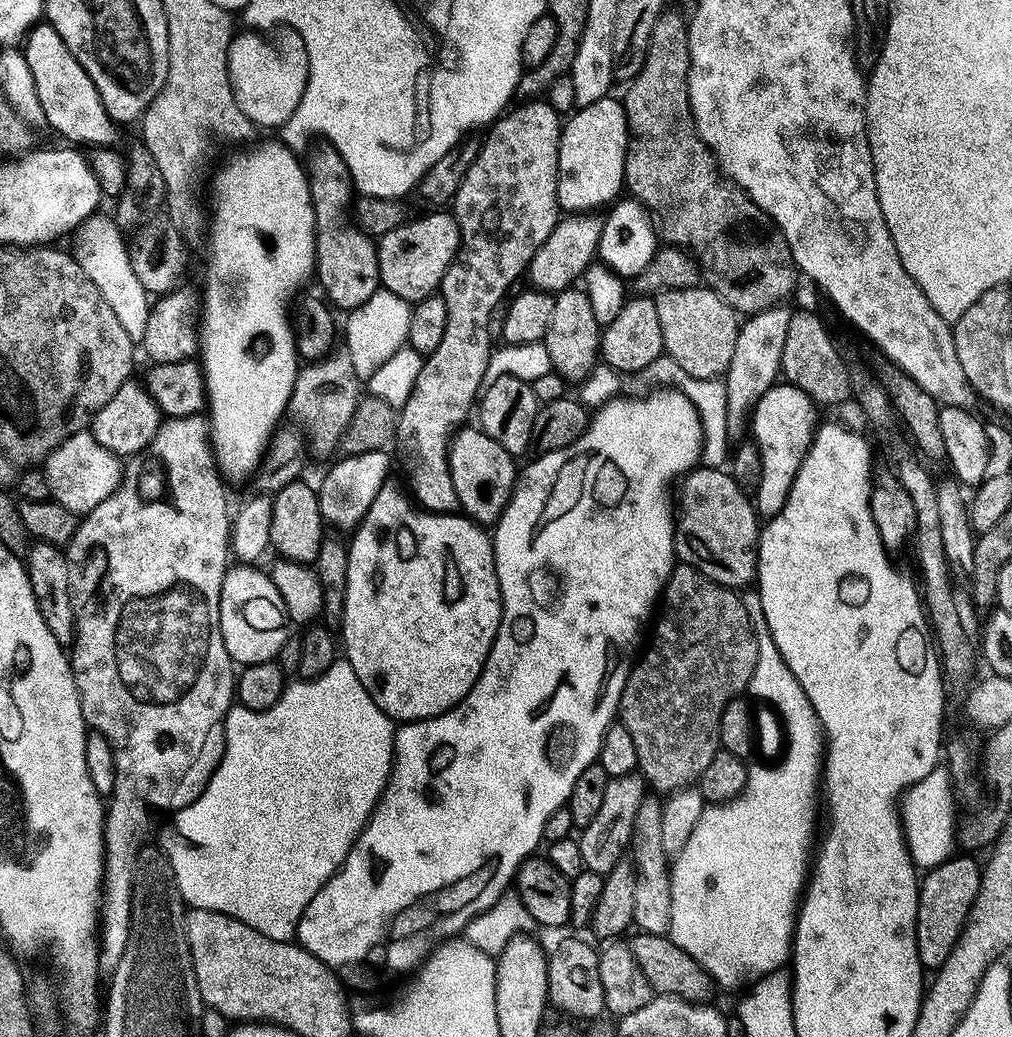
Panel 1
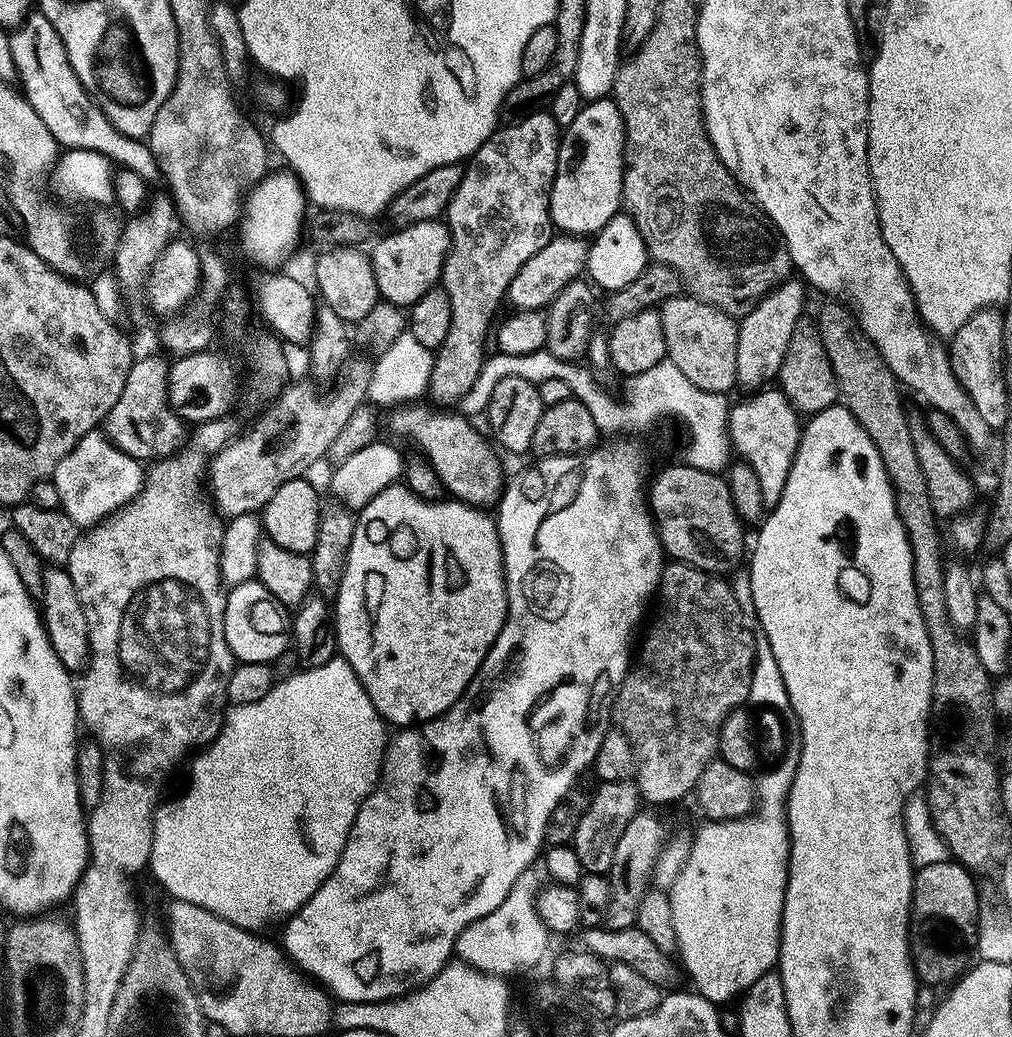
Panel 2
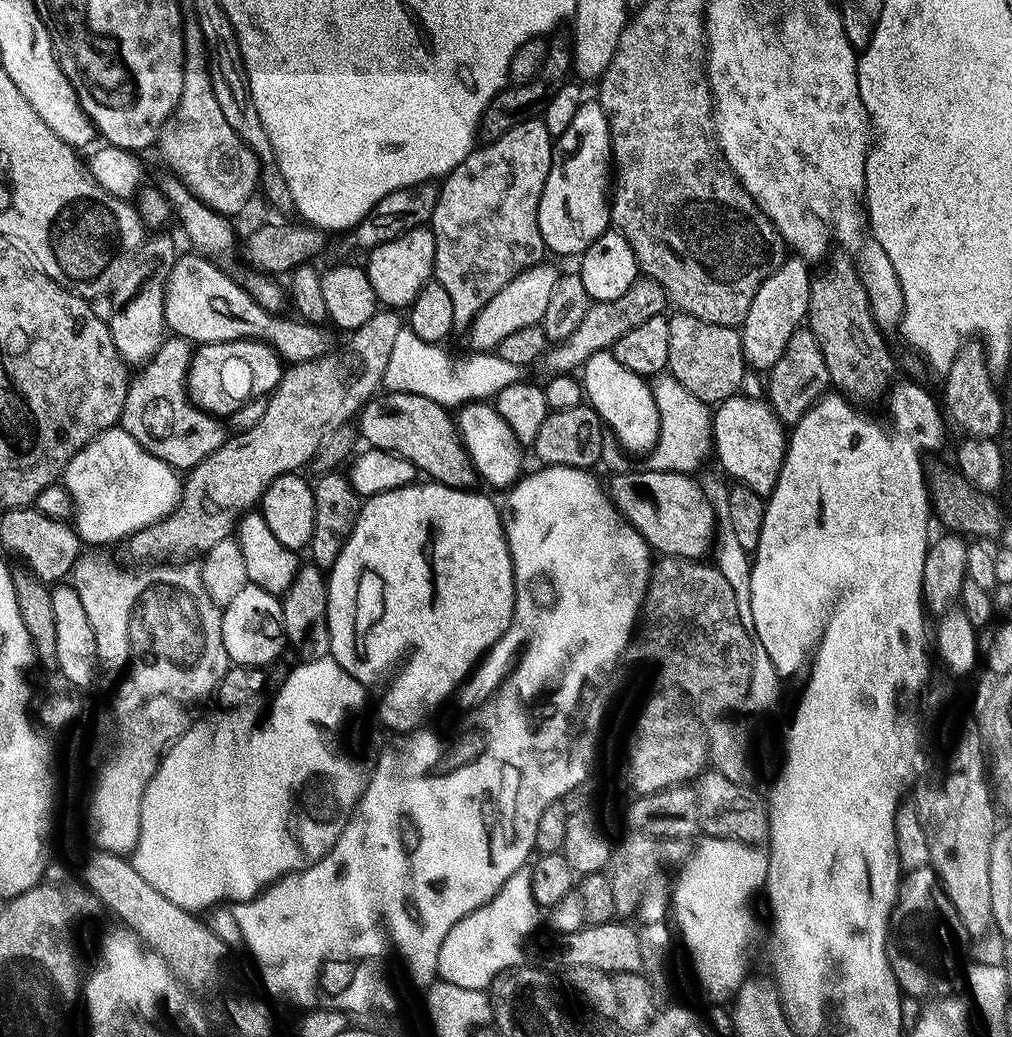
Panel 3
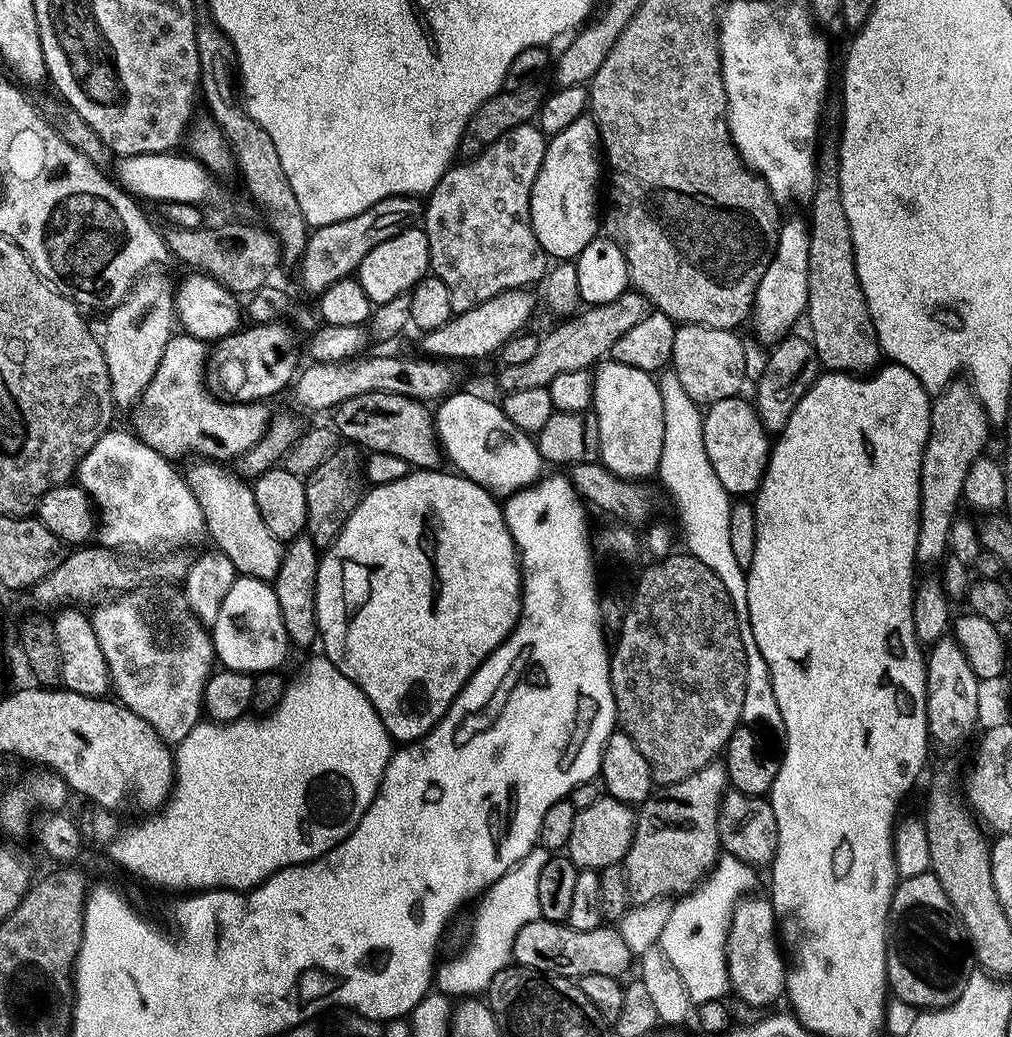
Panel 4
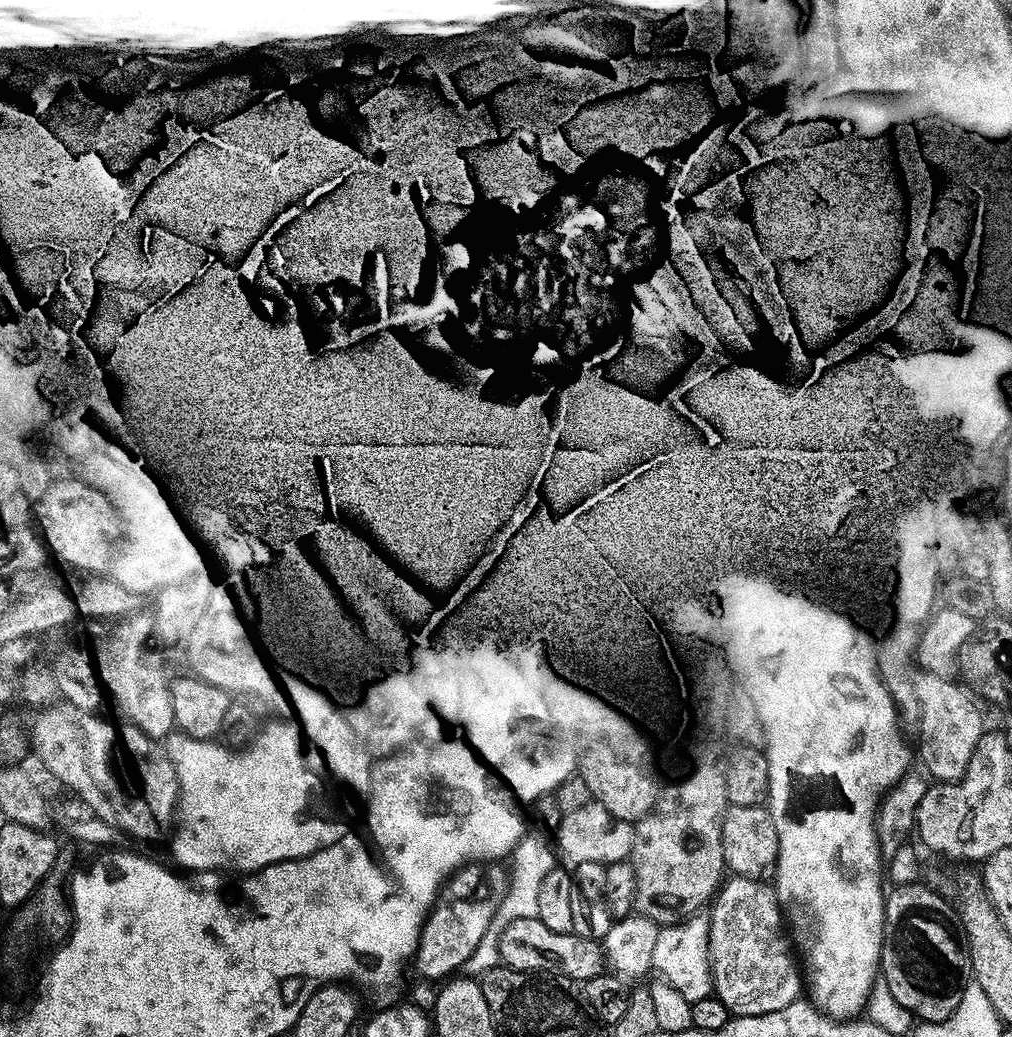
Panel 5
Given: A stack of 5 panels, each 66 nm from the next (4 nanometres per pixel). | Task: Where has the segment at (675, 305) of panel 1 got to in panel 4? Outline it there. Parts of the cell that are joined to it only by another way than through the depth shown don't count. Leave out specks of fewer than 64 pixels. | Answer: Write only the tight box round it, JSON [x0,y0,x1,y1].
[671,324,748,406]

